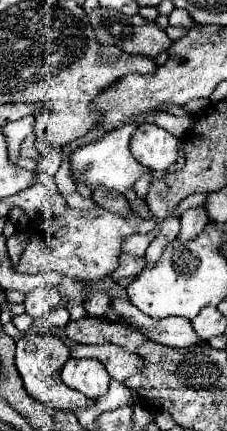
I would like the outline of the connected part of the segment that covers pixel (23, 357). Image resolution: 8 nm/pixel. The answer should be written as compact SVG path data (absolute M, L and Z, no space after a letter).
M24 335L16 343L16 367L22 377L24 389L28 391L30 397L46 403L52 409L62 409L62 411L76 411L80 407L92 407L96 403L94 399L84 397L80 391L74 391L62 383L60 369L68 359L70 359L70 349L60 337L54 337L54 335Z

